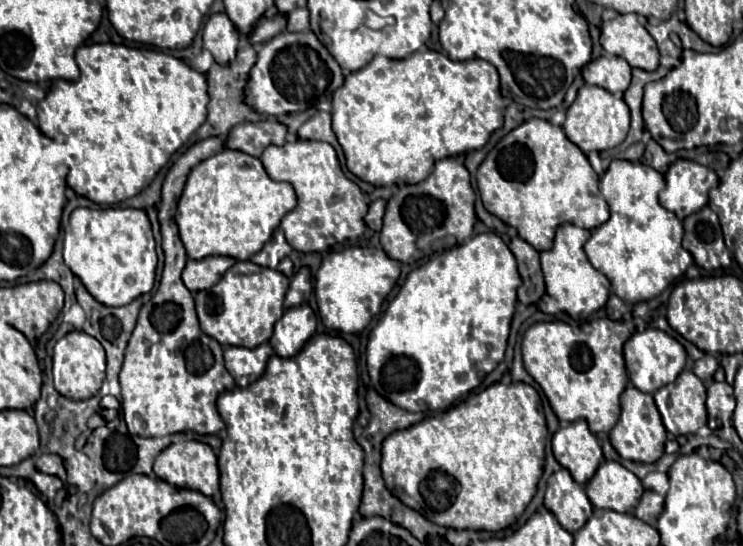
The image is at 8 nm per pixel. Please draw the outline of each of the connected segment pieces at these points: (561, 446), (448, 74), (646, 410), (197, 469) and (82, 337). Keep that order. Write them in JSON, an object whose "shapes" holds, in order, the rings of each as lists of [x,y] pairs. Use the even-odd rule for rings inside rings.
{"shapes":[[[[585,419],[573,421],[553,435],[553,455],[581,485],[593,477],[604,459],[597,437],[589,431]]],[[[431,49],[415,51],[407,59],[389,59],[385,55],[377,55],[363,69],[353,71],[351,75],[347,75],[343,87],[339,87],[339,91],[334,91],[332,94],[332,129],[335,131],[337,139],[339,139],[339,145],[343,147],[347,169],[353,175],[357,175],[359,179],[363,179],[363,181],[367,181],[367,183],[371,183],[375,187],[377,185],[419,183],[419,181],[427,179],[427,175],[431,175],[435,161],[439,161],[443,157],[455,157],[459,153],[467,153],[467,151],[473,151],[473,149],[481,149],[487,143],[487,139],[491,137],[491,133],[503,125],[503,113],[505,113],[505,103],[503,103],[503,97],[501,97],[501,91],[499,91],[499,77],[497,77],[495,67],[491,67],[491,63],[487,63],[483,59],[451,61],[447,55],[431,51]]],[[[627,387],[621,395],[621,417],[617,425],[609,433],[611,445],[617,449],[617,453],[623,459],[631,461],[641,461],[641,463],[653,463],[663,455],[663,445],[667,439],[667,431],[663,427],[661,415],[655,407],[653,395],[639,391],[637,387]]],[[[183,441],[183,443],[173,443],[167,449],[163,449],[153,467],[155,475],[171,485],[177,487],[189,487],[195,489],[207,497],[217,497],[219,495],[219,465],[217,465],[217,455],[207,443],[201,441]]],[[[71,331],[57,341],[53,351],[53,379],[55,389],[69,399],[93,397],[105,379],[105,351],[101,343],[85,331]]]]}

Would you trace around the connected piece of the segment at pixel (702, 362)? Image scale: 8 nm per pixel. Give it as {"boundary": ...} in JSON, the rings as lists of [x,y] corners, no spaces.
{"boundary":[[[707,353],[703,359],[697,359],[695,361],[695,365],[693,365],[693,373],[705,383],[705,385],[709,385],[711,381],[713,381],[713,373],[719,369],[719,361],[711,355],[711,353]]]}

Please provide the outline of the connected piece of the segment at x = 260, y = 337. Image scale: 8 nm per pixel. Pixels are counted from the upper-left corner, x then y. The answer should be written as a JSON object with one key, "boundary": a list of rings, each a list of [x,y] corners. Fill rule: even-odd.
{"boundary":[[[237,261],[225,271],[215,287],[193,295],[201,329],[223,347],[237,345],[253,349],[271,339],[273,325],[283,315],[283,295],[287,293],[287,287],[289,277],[281,271],[259,267],[253,261]]]}

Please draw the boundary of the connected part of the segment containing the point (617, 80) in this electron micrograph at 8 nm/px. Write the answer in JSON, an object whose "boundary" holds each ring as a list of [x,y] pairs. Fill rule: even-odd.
{"boundary":[[[603,55],[585,67],[583,77],[589,85],[599,85],[613,95],[621,95],[631,83],[631,65],[621,57]]]}

